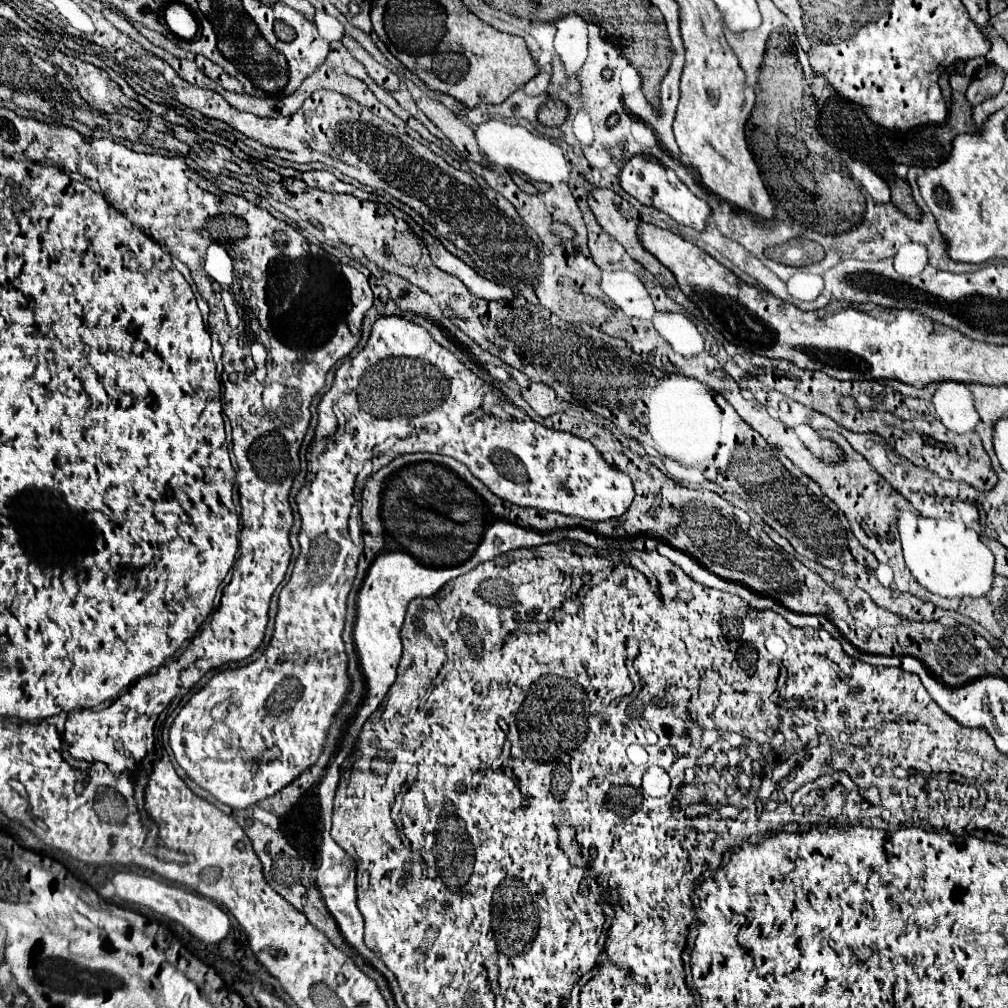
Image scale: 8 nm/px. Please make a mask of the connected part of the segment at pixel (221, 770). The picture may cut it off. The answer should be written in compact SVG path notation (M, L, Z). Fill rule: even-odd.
M390 315L390 317L380 317L374 325L372 325L372 331L370 331L370 337L368 337L368 343L356 353L356 357L352 357L352 359L346 359L340 367L338 367L338 371L336 371L336 377L334 377L334 385L330 387L330 391L326 391L324 395L322 395L322 399L320 399L320 403L318 403L318 413L326 413L326 405L330 405L330 403L334 403L334 407L346 417L346 423L344 423L344 433L340 433L338 431L338 427L336 427L336 431L334 431L334 435L330 435L328 439L326 439L326 449L324 449L324 453L318 457L318 471L316 471L316 475L312 477L312 479L306 479L306 483L302 485L302 489L300 489L300 493L296 495L296 505L298 505L298 513L300 513L300 519L302 519L302 525L300 525L300 533L298 533L298 543L300 543L300 555L298 555L298 559L296 559L296 563L294 563L294 571L292 571L292 577L290 577L290 581L286 583L286 587L282 589L282 593L280 593L280 603L278 603L278 615L276 615L276 629L274 629L274 635L272 635L272 641L270 641L270 645L266 647L266 651L254 661L254 663L250 663L250 665L246 665L246 667L238 667L238 669L226 669L226 671L222 671L222 673L216 673L210 681L208 681L208 685L204 687L204 689L200 689L196 695L192 695L190 697L190 701L182 707L182 711L176 715L176 719L172 721L172 725L170 725L170 731L168 731L168 743L170 743L170 749L174 751L174 757L176 757L176 761L178 761L178 765L186 771L186 775L196 783L196 785L200 785L202 789L206 789L206 791L210 791L220 803L224 803L224 805L228 805L228 807L232 807L232 809L248 809L248 807L254 807L256 805L256 801L260 801L262 797L270 797L270 795L274 795L274 793L278 793L280 789L284 789L286 785L290 785L298 775L302 775L308 767L312 767L312 765L316 765L316 761L318 761L318 757L320 757L320 753L322 753L322 749L324 749L324 743L326 743L326 737L328 737L328 729L330 729L330 725L334 723L334 717L336 717L336 713L338 713L338 709L346 703L346 697L348 697L348 693L350 693L350 675L348 675L348 655L346 655L346 651L344 651L344 641L342 641L342 627L344 627L344 615L346 615L346 599L348 599L348 593L350 593L350 589L352 589L352 583L354 583L354 575L356 575L357 564L360 558L360 555L363 552L363 541L362 541L362 531L361 526L362 523L359 517L357 518L357 514L351 514L351 510L354 504L354 499L352 499L352 479L356 479L358 477L358 473L362 471L362 467L364 467L364 463L366 461L372 461L374 459L374 471L378 471L378 469L382 469L382 467L386 467L392 459L396 459L396 457L400 457L400 455L406 455L406 453L420 453L420 451L424 451L424 453L438 453L438 455L448 455L448 457L452 457L452 459L456 459L456 461L460 461L460 463L464 463L468 469L470 469L470 473L476 477L476 479L480 479L496 497L500 497L500 499L504 499L504 501L508 501L508 503L514 503L514 505L520 505L520 507L536 507L536 509L546 509L546 511L556 511L556 513L562 513L562 515L570 515L570 517L580 517L580 519L590 519L590 521L608 521L608 519L620 519L620 515L624 515L626 511L628 511L628 507L632 505L632 501L634 501L634 487L632 487L632 481L630 481L630 477L628 475L624 475L622 471L618 471L616 467L612 467L612 465L608 465L606 461L604 461L604 457L594 449L594 445L590 443L590 441L584 441L584 439L580 439L580 437L574 437L572 433L560 433L560 431L554 431L554 429L548 429L548 427L544 427L544 425L540 425L540 423L536 423L536 421L532 421L530 417L522 417L522 419L512 419L506 411L502 411L504 407L498 407L498 405L494 405L494 415L492 417L488 417L484 411L482 411L482 403L484 403L484 397L488 395L488 393L492 393L492 387L488 385L488 383L484 383L480 377L476 377L468 367L464 367L448 349L444 349L442 345L438 345L432 337L430 337L430 333L424 329L424 327L420 327L420 325L414 325L414 323L410 323L410 321L406 321L406 319L402 319L402 317L396 317L396 315ZM360 385L364 385L364 403L366 403L366 413L364 411L360 411L360 399L356 399L354 395L356 395L356 391L360 391ZM224 703L224 719L222 719L222 723L224 723L224 745L222 745L222 749L216 749L216 753L206 753L204 751L204 739L206 739L206 735L210 733L210 729L214 729L214 725L218 725L220 727L220 723L216 723L216 719L212 717L212 709L216 707L216 705L222 705Z

